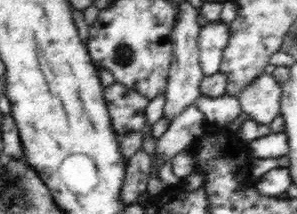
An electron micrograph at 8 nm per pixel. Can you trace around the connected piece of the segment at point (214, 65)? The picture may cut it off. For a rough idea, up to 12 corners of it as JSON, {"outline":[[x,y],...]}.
{"outline":[[207,22],[197,38],[204,77],[220,73],[229,25]]}

